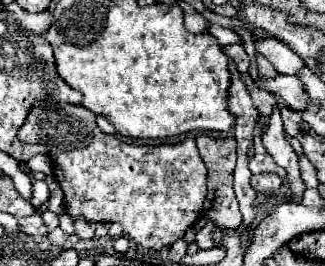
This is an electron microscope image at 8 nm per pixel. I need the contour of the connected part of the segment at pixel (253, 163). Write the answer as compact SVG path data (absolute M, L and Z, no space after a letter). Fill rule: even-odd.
M260 123L256 125L256 129L254 129L254 157L250 159L250 163L248 163L248 167L250 167L250 171L256 175L260 175L260 173L274 173L274 175L278 175L280 179L282 179L282 183L286 181L286 173L284 173L284 169L280 169L280 167L276 167L274 165L274 161L268 157L268 153L264 153L264 145L262 145L262 141L260 141Z

